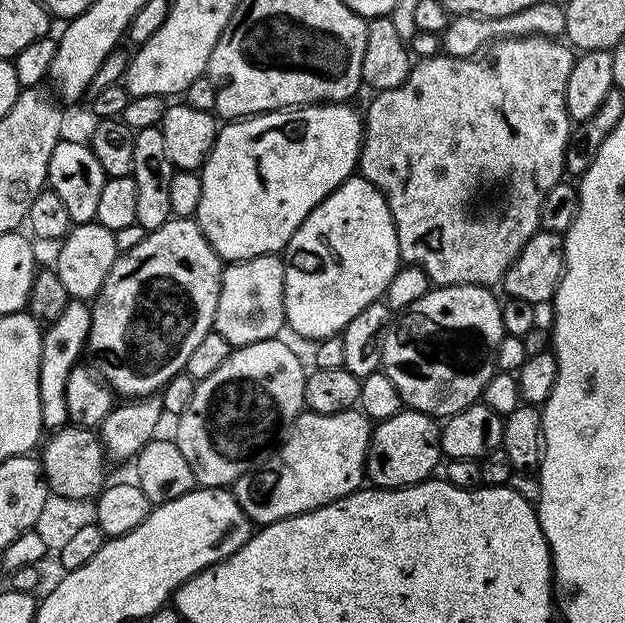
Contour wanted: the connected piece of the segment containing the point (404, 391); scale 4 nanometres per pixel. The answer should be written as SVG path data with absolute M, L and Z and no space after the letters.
M451 285L450 287L434 286L423 297L419 297L419 301L415 301L410 307L405 308L396 316L397 328L386 330L381 344L381 364L387 377L391 377L391 381L395 385L395 389L399 389L399 397L402 404L408 410L422 411L434 417L448 417L459 413L463 409L467 409L472 403L478 402L484 396L487 389L487 381L491 381L491 377L497 371L497 350L499 349L499 341L504 337L503 317L501 316L502 300L493 296L494 292L488 287L480 287L479 285Z

